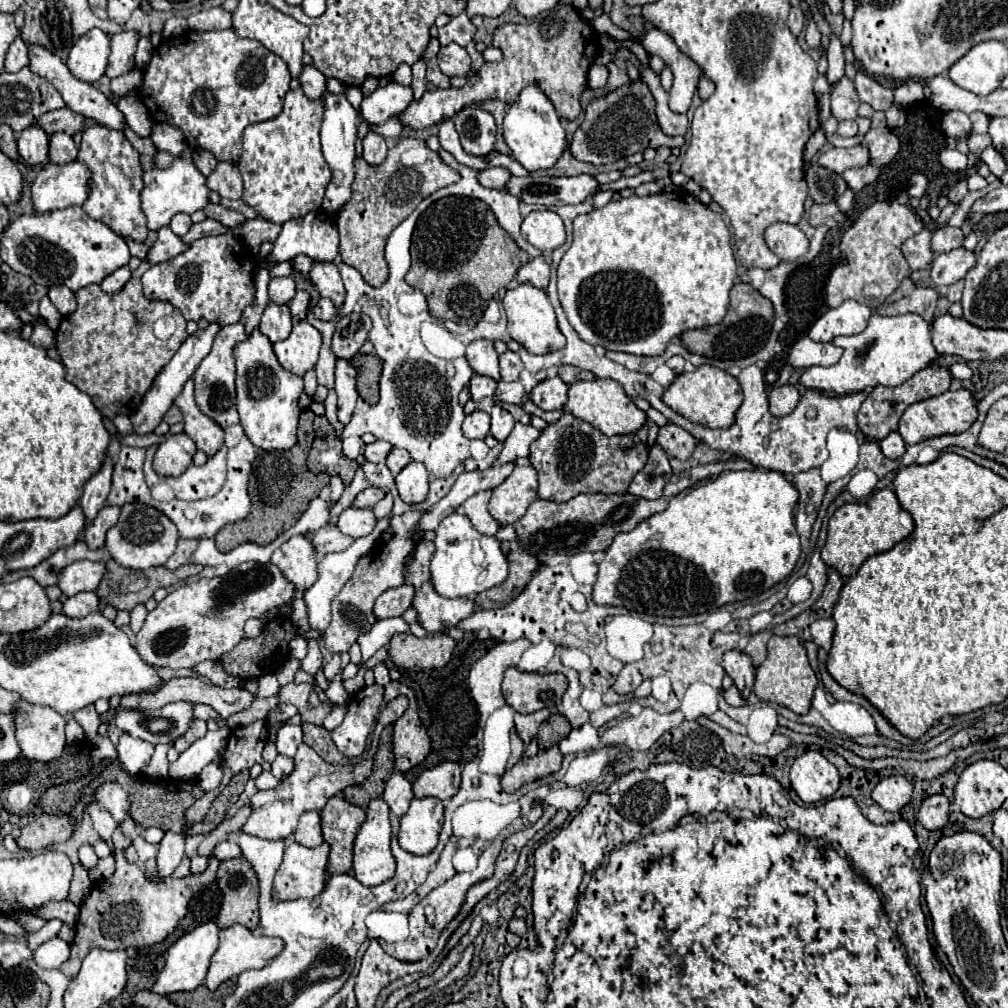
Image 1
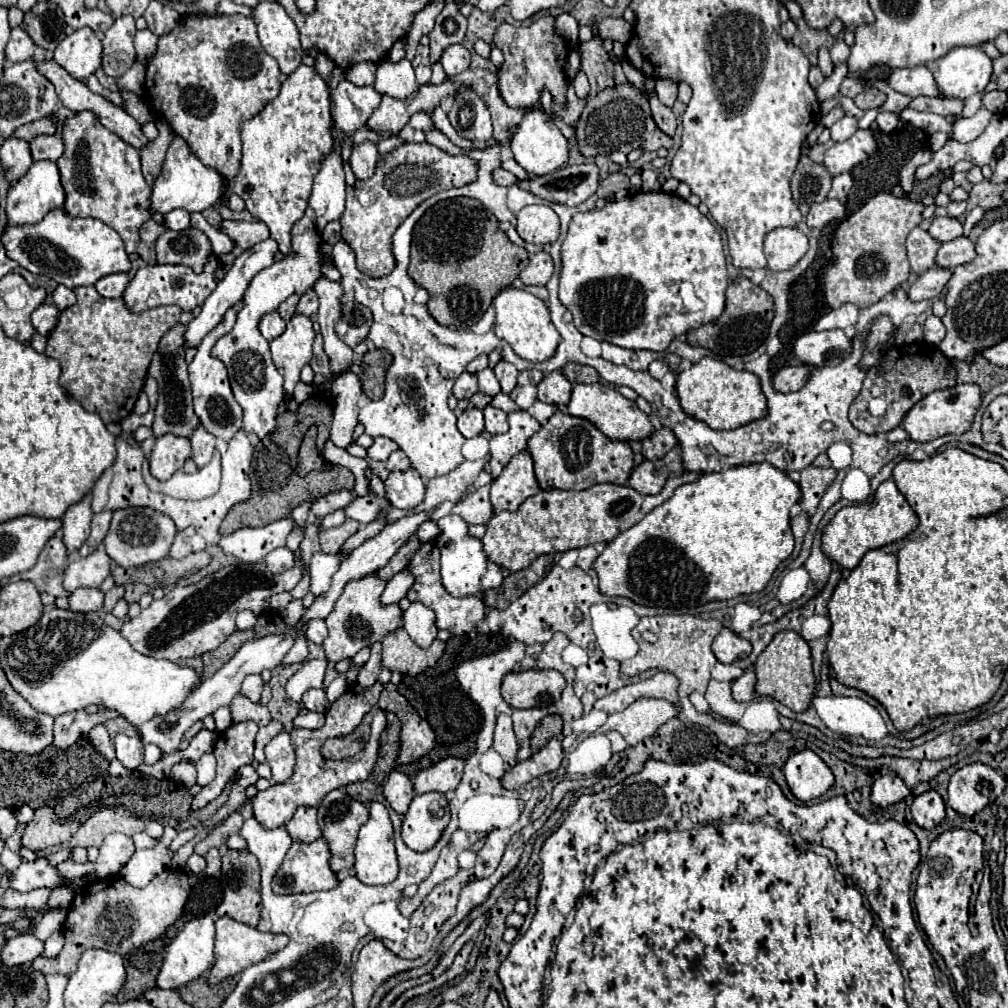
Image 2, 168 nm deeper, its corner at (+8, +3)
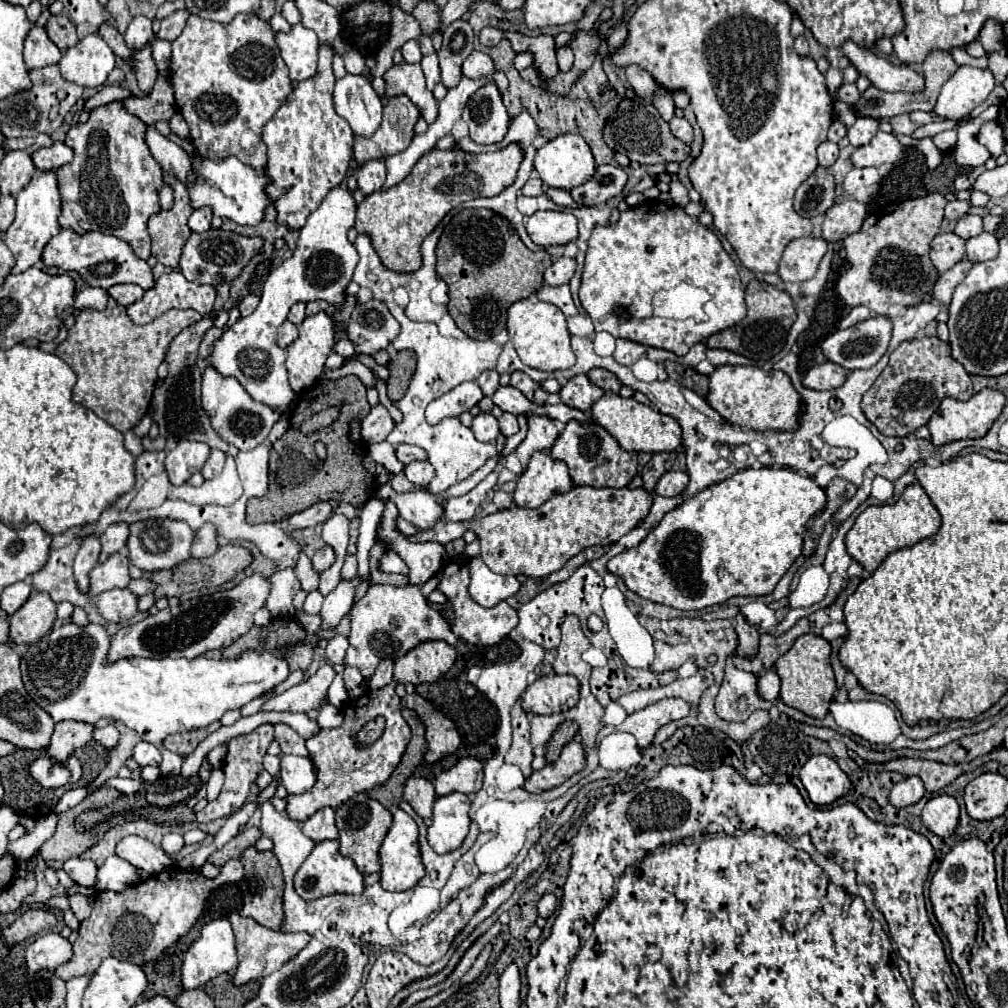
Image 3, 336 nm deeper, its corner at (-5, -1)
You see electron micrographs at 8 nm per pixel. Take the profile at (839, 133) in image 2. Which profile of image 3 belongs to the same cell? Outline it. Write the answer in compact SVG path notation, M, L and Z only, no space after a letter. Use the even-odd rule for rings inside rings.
M857 118L855 124L847 130L847 138L855 148L859 148L859 146L869 144L871 138L877 134L877 130L879 130L879 120L875 120L875 118Z

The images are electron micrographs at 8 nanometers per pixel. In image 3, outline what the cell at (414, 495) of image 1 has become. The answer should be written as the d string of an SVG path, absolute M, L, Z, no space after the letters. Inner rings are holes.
M390 484L381 485L375 493L379 500L389 498L395 502L399 514L419 530L433 528L443 518L443 508L435 496L427 490L415 490L409 494L397 494Z

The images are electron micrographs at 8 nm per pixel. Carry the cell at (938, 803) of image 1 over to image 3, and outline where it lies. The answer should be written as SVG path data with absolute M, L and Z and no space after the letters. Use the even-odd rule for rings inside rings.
M939 794L925 804L921 812L921 820L927 830L931 830L941 838L947 838L955 832L959 824L959 804L953 796Z

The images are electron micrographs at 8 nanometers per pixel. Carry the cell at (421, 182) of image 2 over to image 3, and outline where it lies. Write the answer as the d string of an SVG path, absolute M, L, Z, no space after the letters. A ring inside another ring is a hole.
M517 142L493 154L469 154L463 150L433 150L425 154L413 172L397 188L377 190L357 206L355 228L369 232L381 262L395 272L415 272L421 268L421 244L437 228L447 212L473 198L493 198L515 182L525 152Z

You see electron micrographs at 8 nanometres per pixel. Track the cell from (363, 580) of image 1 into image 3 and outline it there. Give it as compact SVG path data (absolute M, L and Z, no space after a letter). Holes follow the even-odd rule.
M371 586L365 598L361 598L351 610L351 634L345 666L355 666L365 678L371 678L379 662L395 662L397 658L413 650L417 644L429 640L443 640L453 647L458 642L458 638L451 632L449 622L427 604L427 598L421 594L419 586Z

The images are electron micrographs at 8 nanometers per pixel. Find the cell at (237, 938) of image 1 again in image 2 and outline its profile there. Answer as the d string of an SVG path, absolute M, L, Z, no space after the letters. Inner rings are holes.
M218 918L216 920L216 946L214 946L214 966L208 976L208 984L216 986L228 976L240 974L244 968L262 962L268 954L274 954L282 950L288 944L288 936L284 934L270 934L270 932L260 932L252 926L246 926L242 922L236 922L232 918Z

